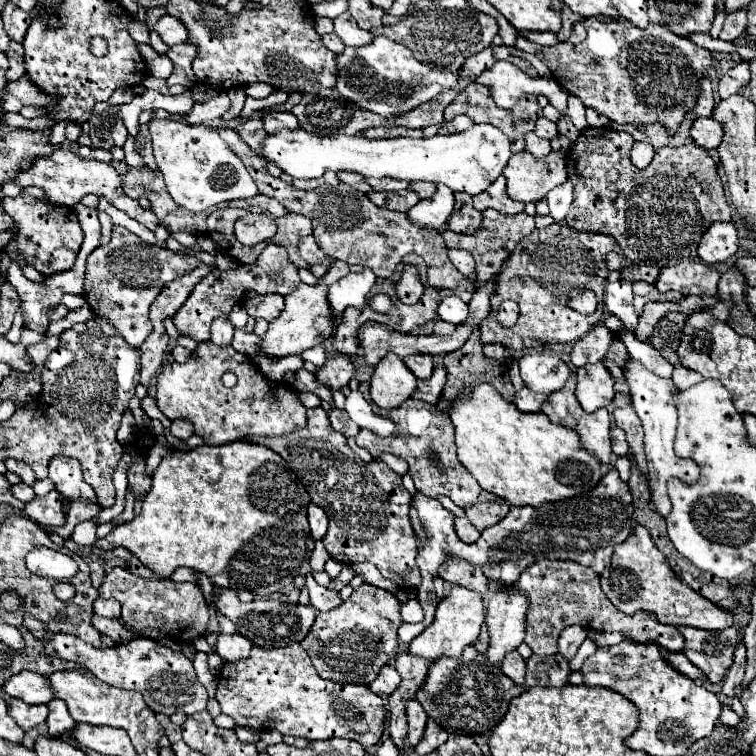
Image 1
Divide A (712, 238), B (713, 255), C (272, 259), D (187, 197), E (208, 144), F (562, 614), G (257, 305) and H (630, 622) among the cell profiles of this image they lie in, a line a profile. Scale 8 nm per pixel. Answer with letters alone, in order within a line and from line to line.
A B
C
D E
F H
G

